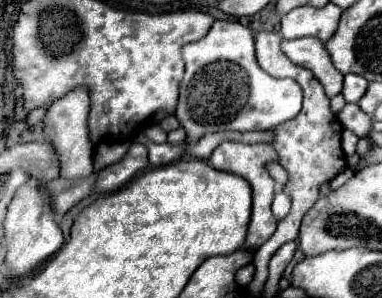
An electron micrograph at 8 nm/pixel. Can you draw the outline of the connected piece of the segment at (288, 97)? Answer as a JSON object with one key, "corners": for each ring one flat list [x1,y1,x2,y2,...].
{"corners":[[216,21,208,35,196,43,188,43,182,49,182,57,186,63,186,73,180,83,180,99,176,105,176,119,180,121,182,129,186,131,186,141,180,145,166,145,166,147,148,147,150,165,168,165,180,159,186,153,188,145,194,145,202,135,216,133,216,131,268,131,276,125,292,119,300,113,302,107,302,89,296,85,294,79,276,79,270,77,266,71,260,69,254,53,254,37,248,27,238,21]]}

